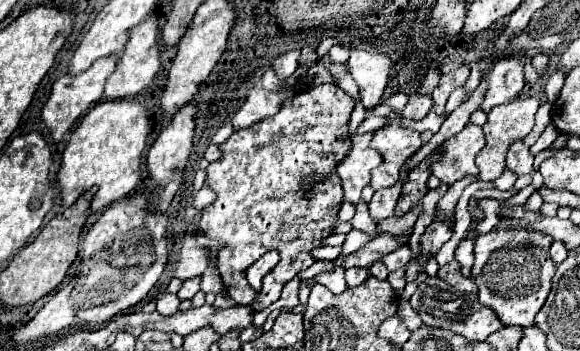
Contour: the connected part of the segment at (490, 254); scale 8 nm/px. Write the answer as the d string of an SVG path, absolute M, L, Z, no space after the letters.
M525 229L491 231L477 237L471 275L479 287L479 301L493 307L505 325L535 325L535 315L543 307L551 291L551 277L555 275L555 263L549 257L551 241L549 235Z

